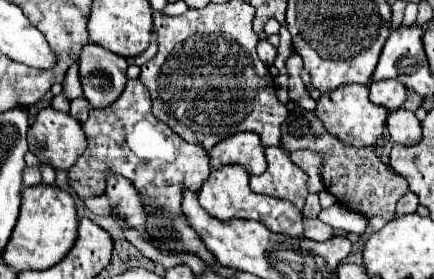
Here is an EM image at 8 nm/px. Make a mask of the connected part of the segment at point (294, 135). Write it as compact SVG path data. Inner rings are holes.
M301 106L289 112L281 132L283 132L281 142L285 150L289 152L313 150L321 154L323 158L321 178L323 178L325 190L333 194L341 206L351 208L353 212L359 212L365 218L373 218L373 216L381 216L385 220L395 218L395 204L403 194L407 194L409 184L401 174L393 172L387 164L383 164L375 148L353 148L353 146L341 144L341 140L325 132L325 126L321 126L321 120L317 120L315 112L305 110Z

